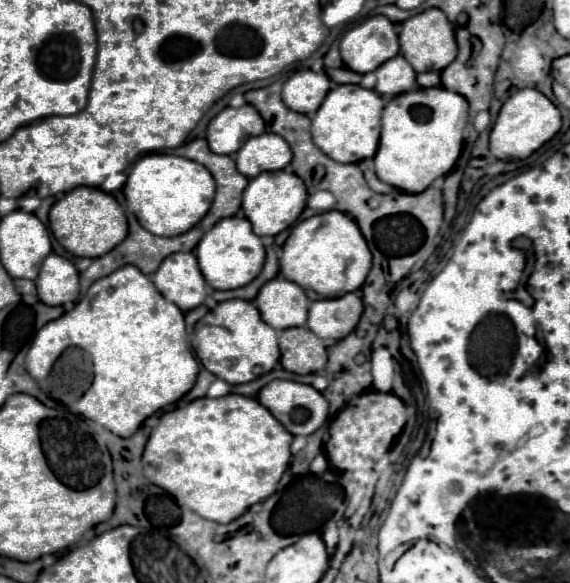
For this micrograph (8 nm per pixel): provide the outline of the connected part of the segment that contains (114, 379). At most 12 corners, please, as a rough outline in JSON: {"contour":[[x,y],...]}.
{"contour":[[135,265],[37,331],[41,385],[91,355],[75,411],[119,437],[193,387],[181,309]]}

